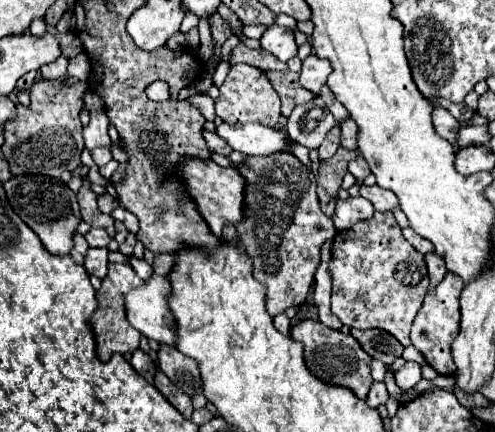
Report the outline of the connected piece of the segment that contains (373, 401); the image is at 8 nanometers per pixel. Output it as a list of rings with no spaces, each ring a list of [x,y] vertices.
[[[372,383],[372,389],[366,397],[366,403],[370,407],[378,407],[378,405],[384,405],[388,401],[388,391],[386,391],[386,385],[384,383]]]

